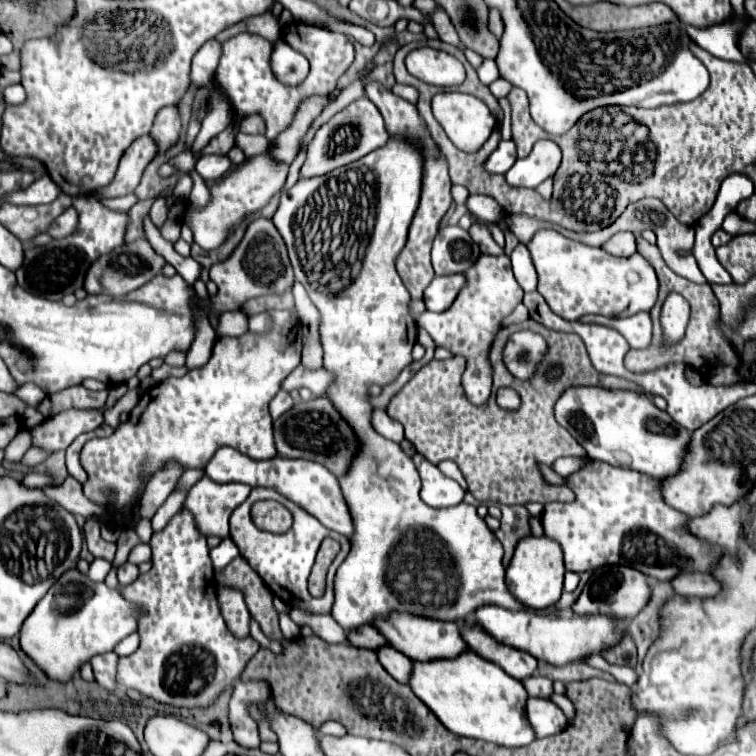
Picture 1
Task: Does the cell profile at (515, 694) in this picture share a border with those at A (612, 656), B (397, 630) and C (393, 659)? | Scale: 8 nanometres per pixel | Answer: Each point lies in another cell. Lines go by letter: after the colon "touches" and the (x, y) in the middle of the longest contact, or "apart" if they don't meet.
A: apart
B: touches (440, 658)
C: touches (410, 672)

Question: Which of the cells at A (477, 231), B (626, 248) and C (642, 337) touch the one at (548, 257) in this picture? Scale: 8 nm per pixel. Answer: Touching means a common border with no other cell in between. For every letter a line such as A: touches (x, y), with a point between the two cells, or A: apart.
A: apart
B: touches (616, 255)
C: touches (612, 317)

